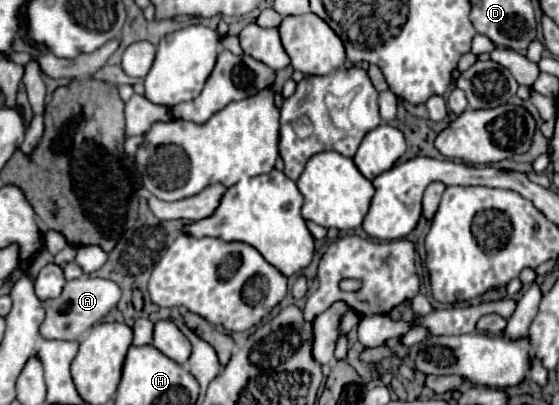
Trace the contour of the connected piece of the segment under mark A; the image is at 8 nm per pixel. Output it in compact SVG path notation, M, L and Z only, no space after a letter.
M79 278L65 284L63 292L55 300L45 300L45 320L41 324L39 334L47 340L79 340L85 330L97 324L111 308L117 306L121 298L121 290L111 280L103 278Z

